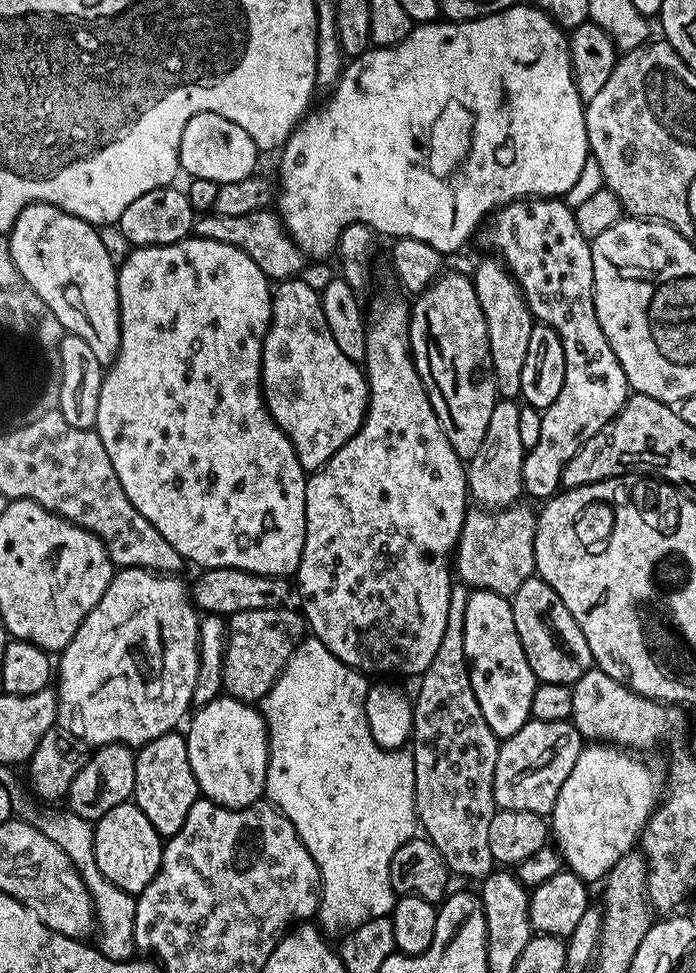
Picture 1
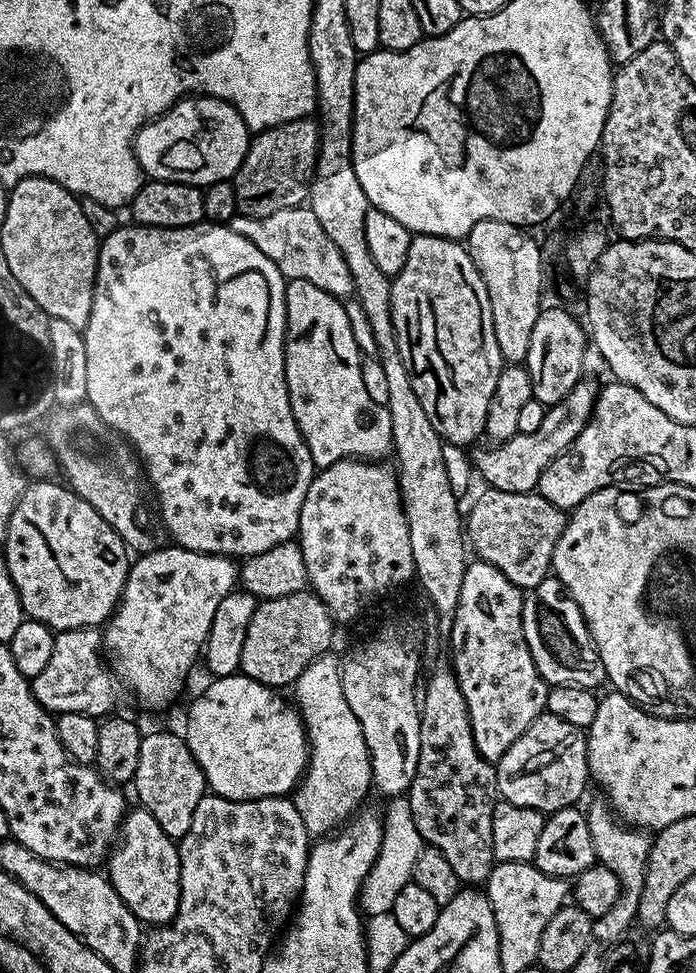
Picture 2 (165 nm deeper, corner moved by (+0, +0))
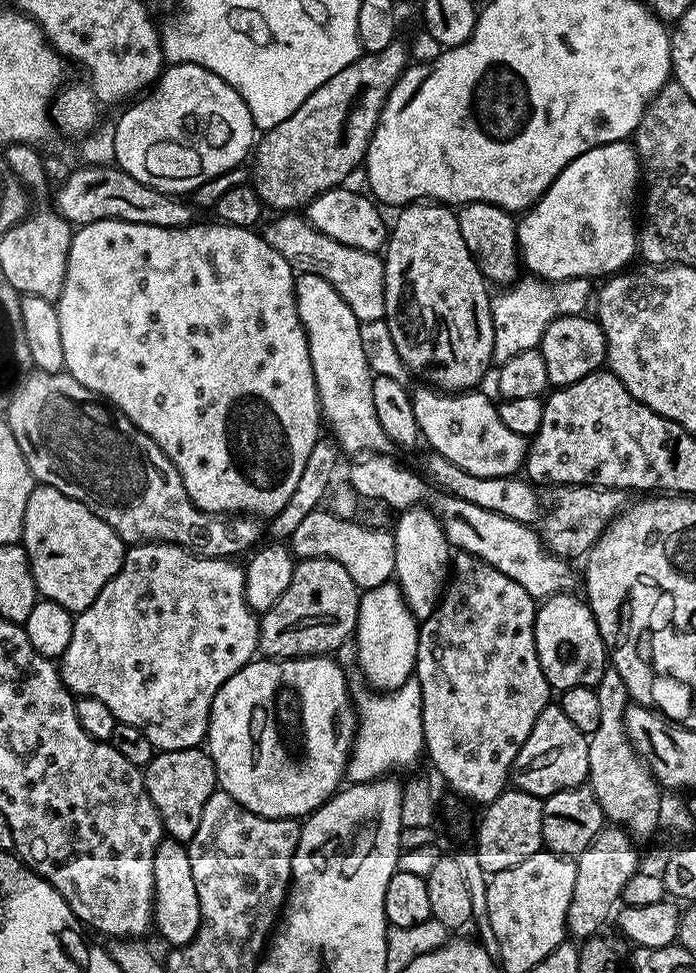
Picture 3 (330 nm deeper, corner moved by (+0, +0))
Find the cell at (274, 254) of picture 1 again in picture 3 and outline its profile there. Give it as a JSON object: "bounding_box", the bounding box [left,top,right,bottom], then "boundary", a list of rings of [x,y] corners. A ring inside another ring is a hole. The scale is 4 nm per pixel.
{"bounding_box":[262,214,386,321],"boundary":[[[280,214],[277,215],[280,216],[277,220],[270,221],[268,225],[265,223],[262,228],[265,242],[274,246],[274,250],[278,250],[278,254],[282,254],[282,258],[286,258],[293,273],[309,272],[318,274],[318,278],[326,278],[326,282],[330,282],[330,286],[334,286],[334,290],[338,290],[338,294],[342,294],[346,306],[350,306],[350,310],[354,310],[354,314],[360,321],[383,320],[384,307],[386,306],[383,259],[377,253],[358,250],[354,246],[346,246],[342,242],[322,234],[307,218],[298,215],[300,214]]]}

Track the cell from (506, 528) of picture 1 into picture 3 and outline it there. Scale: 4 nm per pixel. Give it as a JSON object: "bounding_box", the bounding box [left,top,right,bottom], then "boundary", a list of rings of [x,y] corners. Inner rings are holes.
{"bounding_box":[542,484,625,558],"boundary":[[[573,484],[565,487],[560,496],[560,505],[542,520],[542,539],[548,551],[555,556],[573,558],[587,557],[588,552],[598,542],[598,538],[608,523],[620,515],[625,507],[625,493],[619,488],[596,488],[592,484]]]}

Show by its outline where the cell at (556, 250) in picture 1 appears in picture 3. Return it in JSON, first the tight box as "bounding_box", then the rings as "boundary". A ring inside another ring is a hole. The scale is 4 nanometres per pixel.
{"bounding_box":[411,386,529,478],"boundary":[[[431,386],[419,387],[420,388],[413,387],[411,389],[414,418],[416,419],[416,424],[419,428],[419,435],[422,437],[423,443],[428,443],[427,447],[431,449],[431,451],[442,454],[442,458],[446,458],[450,462],[454,462],[454,466],[458,466],[462,470],[466,470],[466,474],[474,474],[478,478],[502,478],[503,476],[515,476],[525,467],[529,441],[525,439],[525,437],[514,434],[514,430],[509,430],[509,428],[502,423],[499,407],[494,403],[494,400],[492,404],[491,398],[488,397],[486,393],[480,392],[481,390],[450,393],[441,392]]]}

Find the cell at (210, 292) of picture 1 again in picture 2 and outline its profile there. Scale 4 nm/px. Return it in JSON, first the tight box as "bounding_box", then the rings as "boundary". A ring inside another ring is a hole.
{"bounding_box":[82,222,314,558],"boundary":[[[135,222],[129,225],[129,228],[114,229],[98,244],[90,318],[82,329],[86,403],[98,410],[98,418],[102,418],[102,422],[119,432],[135,448],[147,483],[154,493],[160,517],[164,519],[169,537],[179,547],[233,558],[262,554],[299,533],[302,502],[314,475],[310,450],[294,422],[290,394],[286,390],[284,332],[288,328],[288,319],[284,275],[274,262],[270,262],[270,258],[266,258],[266,254],[262,254],[262,250],[258,250],[258,246],[254,246],[254,242],[235,232],[228,224],[201,222],[185,228],[155,228]]]}

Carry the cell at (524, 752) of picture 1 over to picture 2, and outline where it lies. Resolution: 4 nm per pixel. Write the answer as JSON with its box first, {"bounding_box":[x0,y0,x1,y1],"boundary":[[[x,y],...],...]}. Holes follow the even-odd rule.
{"bounding_box":[495,710,590,814],"boundary":[[[547,710],[541,712],[534,722],[518,739],[502,754],[500,760],[495,761],[496,769],[496,790],[501,801],[513,804],[514,806],[526,806],[545,814],[551,814],[579,805],[580,795],[584,792],[584,787],[590,784],[588,774],[588,742],[585,733],[581,729],[570,726],[570,722],[562,722],[554,714]]]}

